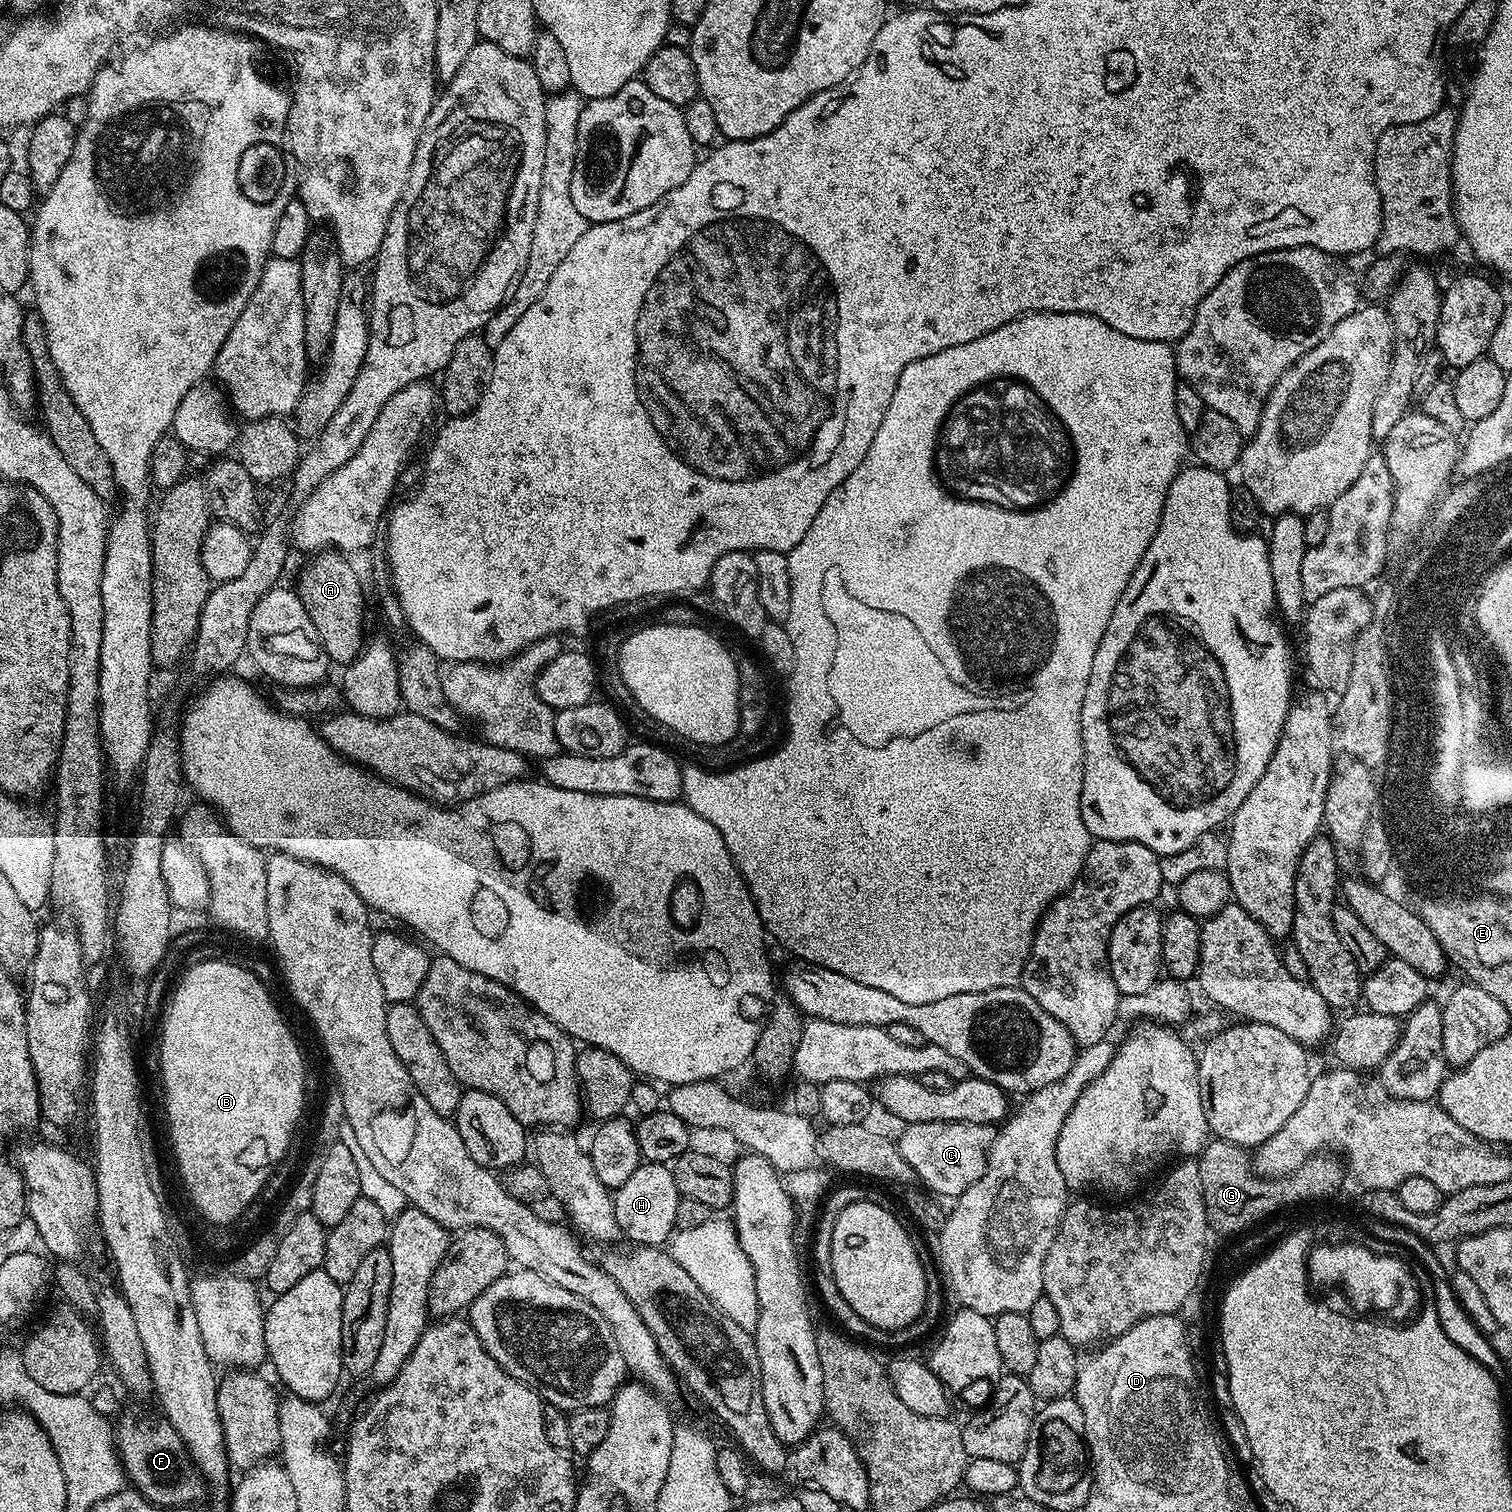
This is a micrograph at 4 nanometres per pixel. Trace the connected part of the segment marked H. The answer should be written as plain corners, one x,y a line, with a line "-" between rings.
641,1162
638,1170
622,1182
622,1186
614,1192
614,1214
618,1218
618,1226
625,1237
632,1239
636,1246
664,1246
669,1243
670,1237
677,1231
675,1214
681,1198
678,1186
674,1186
674,1174
667,1164
650,1164

